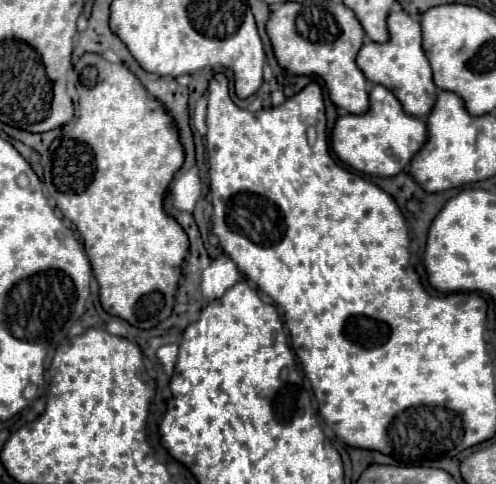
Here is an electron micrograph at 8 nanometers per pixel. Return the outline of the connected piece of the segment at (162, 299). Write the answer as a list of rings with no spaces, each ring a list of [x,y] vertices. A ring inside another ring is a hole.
[[[84,54],[74,64],[74,70],[78,74],[78,120],[62,138],[50,144],[50,160],[46,164],[44,183],[40,181],[40,190],[43,194],[48,188],[64,218],[80,232],[100,286],[102,308],[136,328],[148,330],[172,314],[180,266],[188,250],[186,232],[162,208],[164,192],[184,162],[184,150],[168,110],[146,94],[140,80],[124,64],[108,62],[100,54]]]

